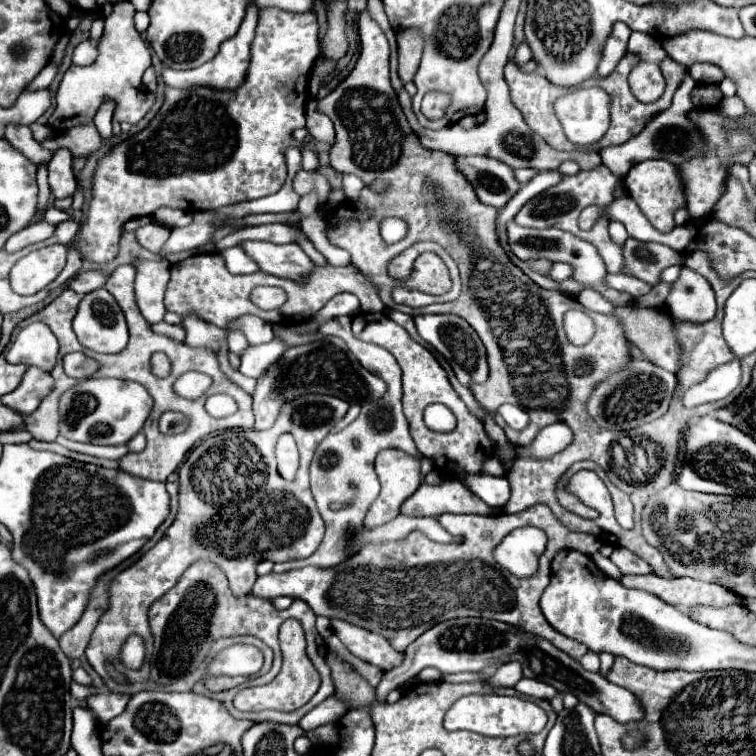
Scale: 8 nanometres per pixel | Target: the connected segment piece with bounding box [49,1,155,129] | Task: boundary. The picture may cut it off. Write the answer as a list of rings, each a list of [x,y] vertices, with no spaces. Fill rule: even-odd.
[[[127,1],[115,3],[111,15],[105,17],[105,29],[97,45],[99,57],[95,59],[95,63],[87,67],[71,65],[65,71],[55,95],[57,107],[53,115],[49,117],[49,125],[53,129],[69,129],[69,127],[91,121],[95,111],[107,97],[117,103],[113,119],[119,123],[121,121],[137,123],[149,111],[149,107],[155,101],[155,95],[143,87],[141,75],[151,65],[151,53],[147,43],[143,41],[143,37],[133,25],[133,13],[135,13],[135,7],[131,3]],[[83,87],[97,87],[97,89],[83,89]]]

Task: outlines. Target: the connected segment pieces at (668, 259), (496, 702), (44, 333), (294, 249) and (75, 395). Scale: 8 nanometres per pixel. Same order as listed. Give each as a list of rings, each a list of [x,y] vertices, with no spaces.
[[[637,239],[625,241],[623,255],[631,275],[649,285],[659,283],[659,275],[663,269],[671,265],[683,265],[683,255],[673,251],[671,247],[659,243],[641,243]]]
[[[495,693],[461,697],[445,715],[445,729],[447,731],[467,729],[473,733],[481,731],[483,735],[489,735],[489,737],[495,737],[495,735],[503,735],[503,737],[535,735],[545,725],[547,725],[547,713],[539,705],[525,701],[521,697],[503,697],[503,695],[495,695]]]
[[[31,323],[19,331],[11,343],[5,359],[25,365],[37,365],[45,371],[51,371],[57,359],[57,339],[43,323]]]
[[[243,241],[239,247],[259,265],[261,271],[277,277],[303,279],[303,275],[309,275],[313,269],[311,259],[297,243],[275,245],[269,241]]]
[[[89,377],[67,389],[59,399],[59,433],[71,441],[125,445],[135,437],[153,407],[151,395],[135,381]]]

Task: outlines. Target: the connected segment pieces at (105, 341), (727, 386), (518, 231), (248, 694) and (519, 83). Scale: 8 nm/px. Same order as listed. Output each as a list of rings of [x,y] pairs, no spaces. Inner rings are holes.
[[[95,289],[87,295],[83,295],[77,315],[73,319],[73,331],[79,339],[79,343],[95,353],[119,353],[127,345],[127,323],[121,307],[111,297],[107,289]]]
[[[737,363],[719,365],[715,371],[709,371],[709,375],[703,381],[691,385],[683,393],[683,405],[697,407],[703,403],[719,401],[727,397],[739,385],[739,381],[741,381],[741,367]]]
[[[507,223],[507,237],[509,237],[509,249],[513,255],[517,255],[521,261],[531,261],[531,259],[547,259],[551,263],[567,263],[573,267],[573,281],[581,283],[583,287],[589,287],[589,289],[595,289],[599,291],[607,301],[611,301],[613,305],[617,307],[623,307],[631,301],[631,295],[629,293],[621,293],[621,291],[615,291],[611,289],[607,283],[605,283],[605,277],[607,277],[607,269],[603,267],[603,259],[599,259],[599,251],[595,245],[579,239],[579,237],[573,237],[569,231],[561,231],[561,229],[525,229],[517,223]]]
[[[287,619],[281,625],[278,637],[283,657],[283,664],[279,675],[271,683],[267,683],[267,685],[241,689],[235,695],[235,701],[233,701],[239,711],[261,711],[261,709],[293,711],[293,709],[299,709],[301,705],[305,705],[317,693],[317,689],[319,689],[319,673],[317,673],[317,669],[313,667],[313,663],[307,657],[307,643],[301,623],[297,619]]]
[[[513,59],[507,61],[507,65],[505,65],[505,81],[511,87],[511,101],[521,111],[523,121],[531,127],[531,131],[541,135],[555,149],[565,149],[565,151],[575,149],[573,143],[563,139],[563,128],[554,111],[555,101],[570,89],[556,87],[549,79],[545,79],[539,73],[525,73],[521,69],[521,65],[517,65]]]

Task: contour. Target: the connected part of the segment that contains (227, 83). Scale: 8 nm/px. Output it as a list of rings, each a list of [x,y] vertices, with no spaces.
[[[247,11],[245,19],[237,31],[235,37],[231,37],[229,41],[225,41],[221,45],[221,51],[207,63],[203,63],[197,69],[189,69],[189,71],[175,71],[175,69],[163,69],[163,81],[171,87],[193,87],[193,85],[205,85],[205,87],[213,87],[213,89],[237,89],[247,73],[249,67],[249,45],[253,41],[255,35],[255,25],[257,25],[257,11]]]

